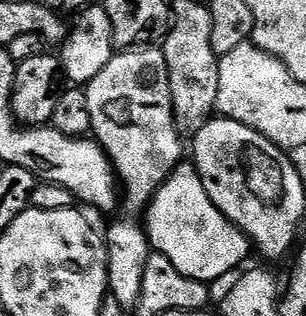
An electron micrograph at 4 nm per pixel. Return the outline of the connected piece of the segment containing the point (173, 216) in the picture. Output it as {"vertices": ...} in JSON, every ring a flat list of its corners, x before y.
{"vertices":[[181,162,176,172,158,189,146,208,146,230,151,250,166,257,186,277,211,284,236,268,243,268,250,252,250,240,210,201,206,185,191,162]]}

